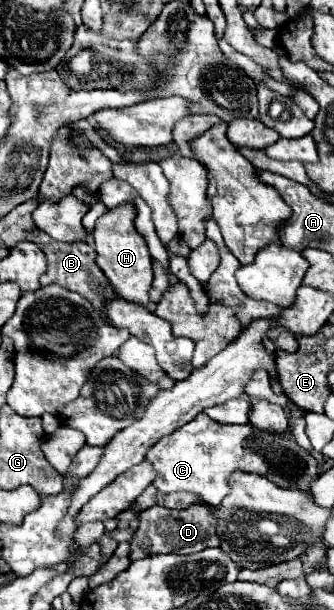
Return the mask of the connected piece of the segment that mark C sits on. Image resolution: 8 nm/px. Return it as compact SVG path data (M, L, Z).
M200 413L196 419L166 435L148 449L146 459L156 469L154 487L160 493L188 491L194 493L202 503L210 507L220 507L222 499L230 491L230 475L236 471L264 475L272 483L284 489L310 491L310 483L318 479L318 461L306 449L302 449L292 435L292 425L284 435L272 435L266 431L256 431L250 423L246 425L224 425L212 421L208 415Z

